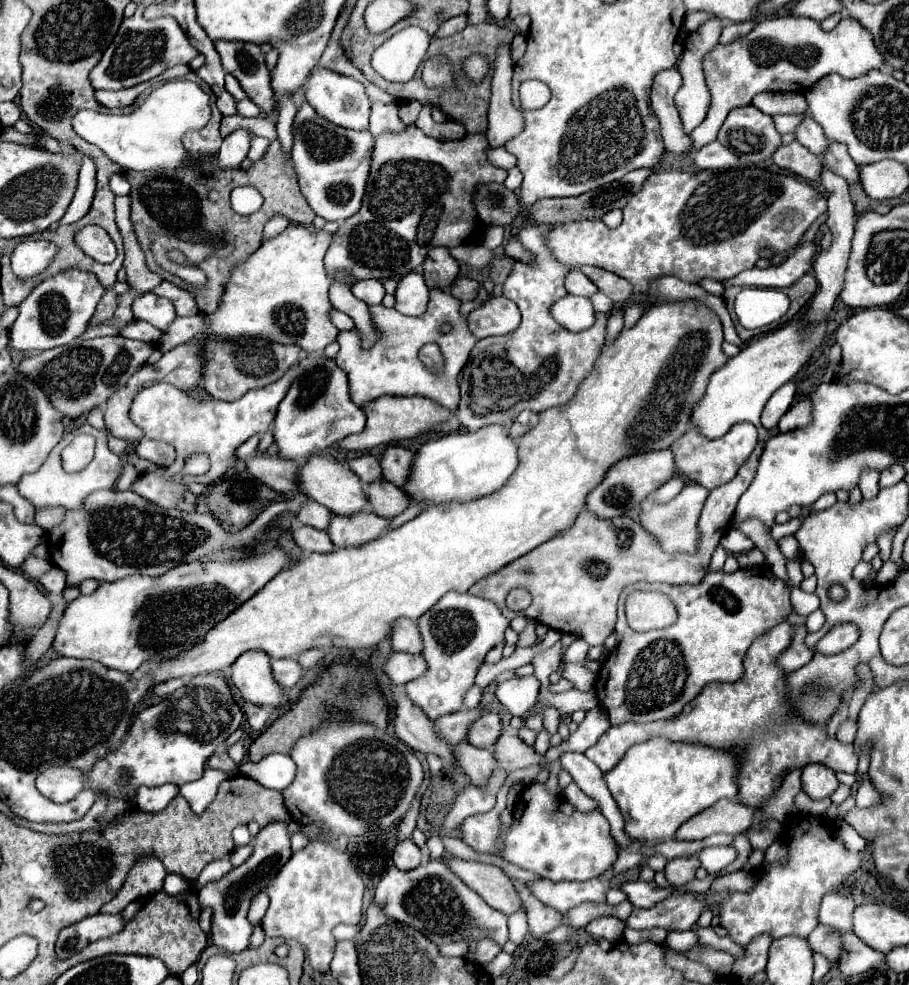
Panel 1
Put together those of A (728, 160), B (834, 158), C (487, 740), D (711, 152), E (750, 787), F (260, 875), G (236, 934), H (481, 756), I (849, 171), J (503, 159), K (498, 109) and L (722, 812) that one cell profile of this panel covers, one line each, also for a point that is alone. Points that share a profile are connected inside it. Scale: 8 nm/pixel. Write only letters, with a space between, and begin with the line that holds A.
A D
B I
C
E
F G
H
J
K
L

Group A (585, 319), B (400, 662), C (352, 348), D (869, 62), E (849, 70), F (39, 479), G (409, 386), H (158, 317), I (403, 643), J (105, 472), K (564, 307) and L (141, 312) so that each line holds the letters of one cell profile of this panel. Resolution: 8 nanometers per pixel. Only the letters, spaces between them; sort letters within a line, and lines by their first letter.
A K
B
C G
D E
F J
H L
I

